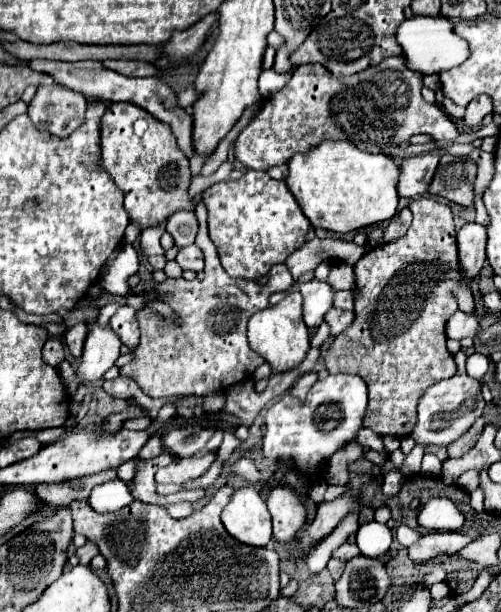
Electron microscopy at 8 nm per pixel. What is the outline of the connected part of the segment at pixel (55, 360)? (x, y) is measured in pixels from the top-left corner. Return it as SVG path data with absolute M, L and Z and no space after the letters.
M50 337L50 339L44 343L42 357L44 357L44 361L46 361L48 365L56 367L56 365L64 359L64 347L62 347L62 343L60 343L58 339L52 339L52 337Z

